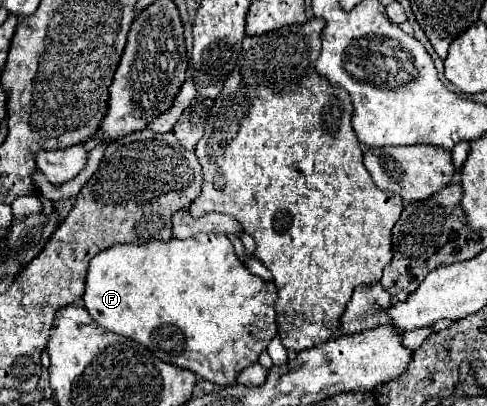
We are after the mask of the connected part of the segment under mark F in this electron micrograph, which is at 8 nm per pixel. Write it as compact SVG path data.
M197 234L197 236L191 236L191 238L185 238L185 240L177 240L177 238L171 238L169 242L145 242L145 244L115 244L115 246L109 246L105 248L103 252L99 252L91 262L89 262L89 270L87 270L87 288L85 288L85 294L83 294L83 304L87 308L87 312L101 324L105 326L107 330L111 332L117 332L125 338L131 338L131 340L137 340L141 342L143 346L147 346L159 360L167 362L167 364L173 364L173 366L179 366L179 368L185 368L185 370L191 370L195 376L203 378L203 380L209 380L213 384L219 384L219 386L231 386L235 384L235 378L237 374L255 364L257 362L257 356L261 354L261 350L269 344L269 340L277 334L277 326L275 326L275 300L277 300L277 290L275 290L275 284L273 282L265 282L261 280L259 276L251 274L241 262L239 258L235 256L235 250L233 250L233 244L227 236L221 236L221 234Z

